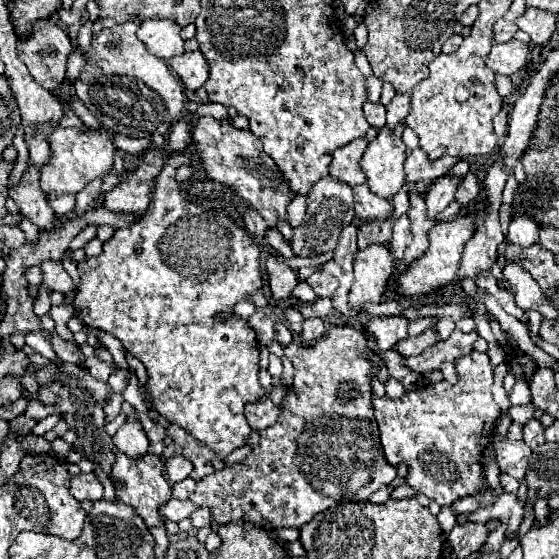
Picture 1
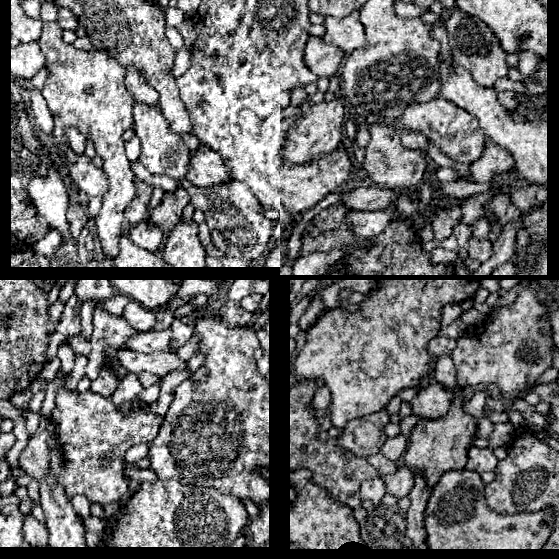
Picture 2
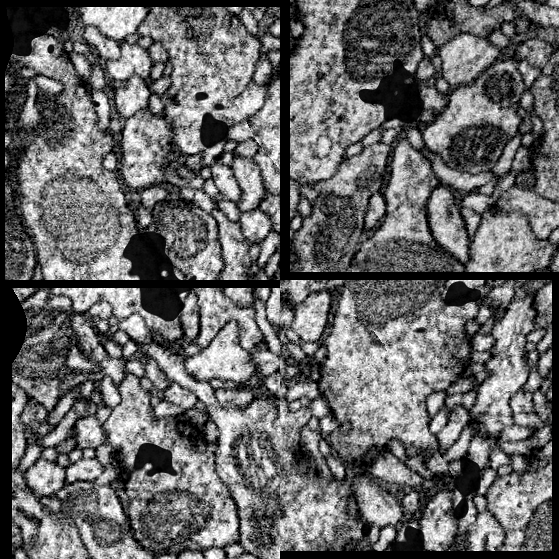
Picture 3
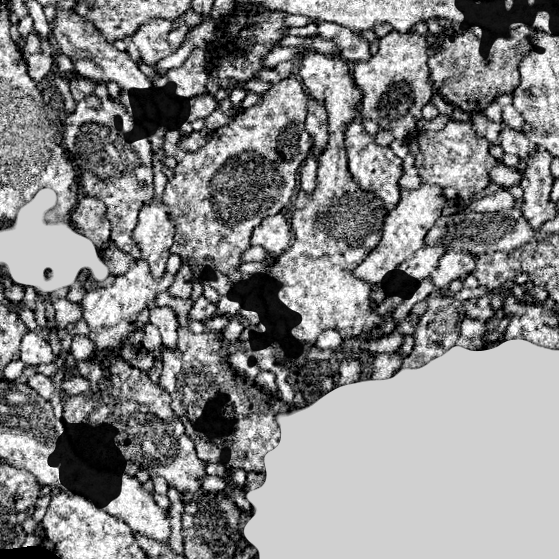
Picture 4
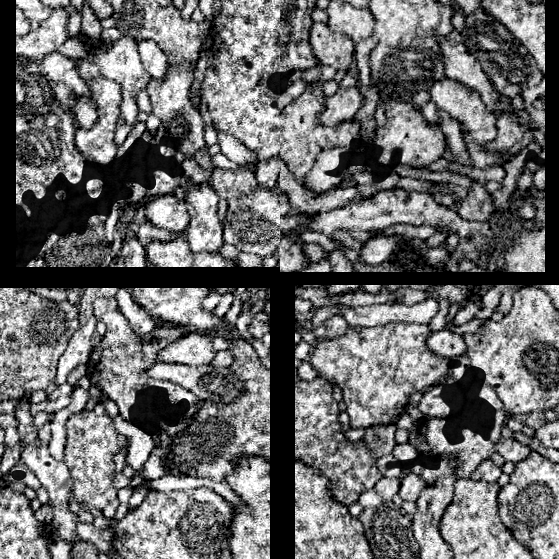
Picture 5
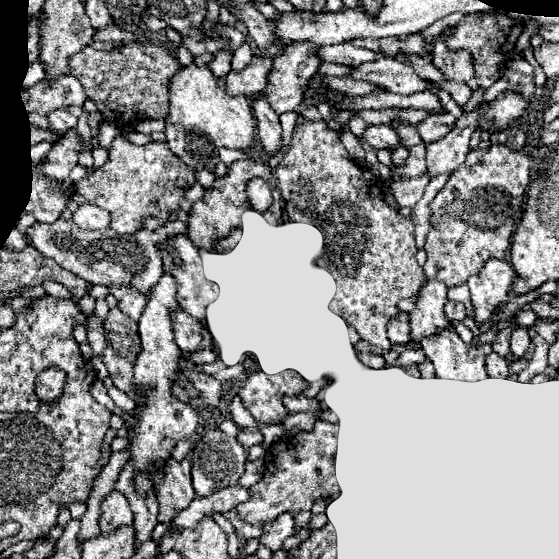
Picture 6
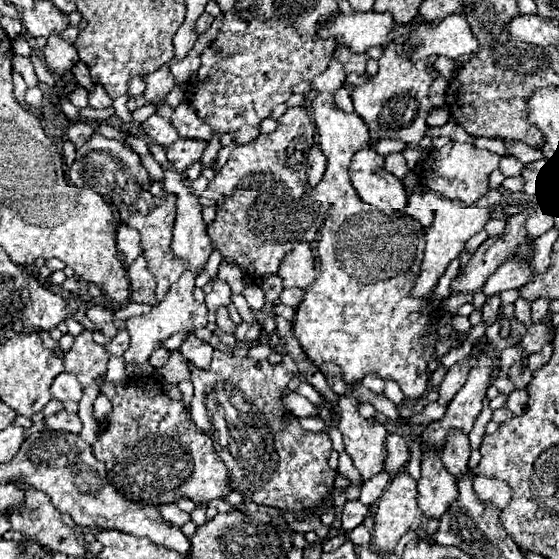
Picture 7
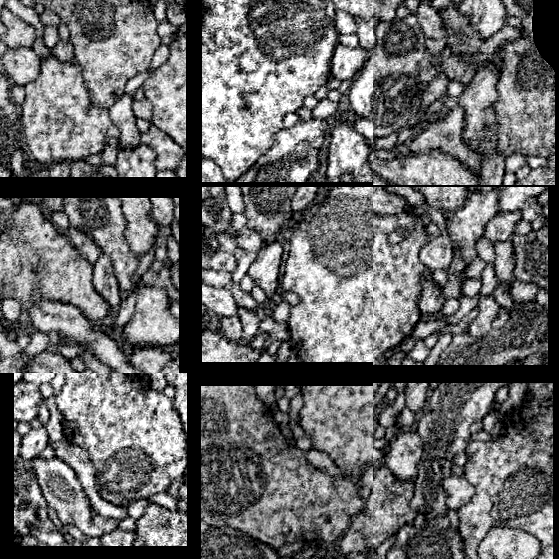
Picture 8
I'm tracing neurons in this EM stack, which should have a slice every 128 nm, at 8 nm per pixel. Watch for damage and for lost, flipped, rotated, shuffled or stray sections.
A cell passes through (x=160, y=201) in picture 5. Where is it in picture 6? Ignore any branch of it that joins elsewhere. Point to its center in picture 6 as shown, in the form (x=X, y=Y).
(x=382, y=137)

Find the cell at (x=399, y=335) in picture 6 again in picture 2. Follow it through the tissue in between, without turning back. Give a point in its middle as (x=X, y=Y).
(x=235, y=316)

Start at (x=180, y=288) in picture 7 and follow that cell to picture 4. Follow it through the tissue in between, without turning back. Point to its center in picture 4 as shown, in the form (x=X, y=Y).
(x=109, y=311)

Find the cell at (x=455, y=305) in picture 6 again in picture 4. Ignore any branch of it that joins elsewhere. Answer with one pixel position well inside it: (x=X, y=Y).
(x=116, y=262)

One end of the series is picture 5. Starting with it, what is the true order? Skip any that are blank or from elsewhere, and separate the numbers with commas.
5, 2, 1, 8, 3, 7, 4, 6

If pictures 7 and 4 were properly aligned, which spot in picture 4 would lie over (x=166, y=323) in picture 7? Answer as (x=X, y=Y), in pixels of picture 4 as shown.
(x=131, y=291)

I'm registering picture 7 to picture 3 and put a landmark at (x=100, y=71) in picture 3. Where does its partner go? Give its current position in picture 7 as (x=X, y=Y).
(x=16, y=28)

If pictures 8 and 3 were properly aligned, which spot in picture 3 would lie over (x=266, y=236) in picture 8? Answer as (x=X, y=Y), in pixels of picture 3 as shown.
(x=316, y=286)

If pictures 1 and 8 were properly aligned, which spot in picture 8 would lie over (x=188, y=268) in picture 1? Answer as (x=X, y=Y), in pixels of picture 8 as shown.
(x=362, y=258)

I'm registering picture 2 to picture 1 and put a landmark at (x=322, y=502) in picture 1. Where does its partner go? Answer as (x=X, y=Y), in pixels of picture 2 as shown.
(x=226, y=487)

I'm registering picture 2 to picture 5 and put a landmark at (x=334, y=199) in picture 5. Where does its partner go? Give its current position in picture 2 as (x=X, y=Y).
(x=326, y=214)

